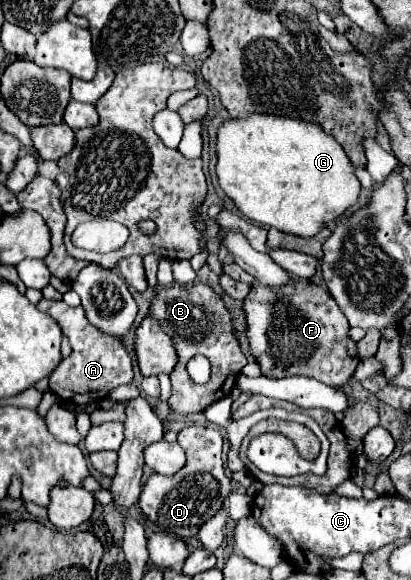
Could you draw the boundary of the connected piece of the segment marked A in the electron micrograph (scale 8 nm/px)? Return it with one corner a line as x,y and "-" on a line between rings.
51,301
47,315
51,315
59,323
73,349
71,355
65,361
61,361
55,367
55,371
51,371
49,377
49,391
53,391
59,399
85,405
89,401
85,399
89,397
89,393
93,393
97,399
105,399
111,389
115,389
117,385
125,385
133,379
131,357
125,351
123,343
105,337
99,329
89,325
81,307
69,307
65,301

